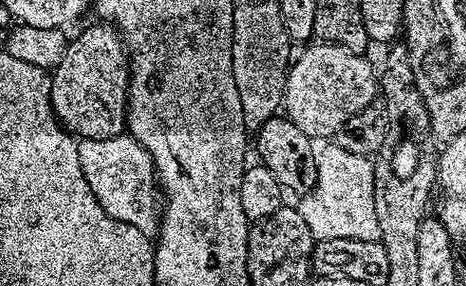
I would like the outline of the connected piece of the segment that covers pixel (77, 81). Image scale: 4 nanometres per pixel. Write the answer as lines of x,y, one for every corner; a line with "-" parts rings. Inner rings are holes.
95,22
80,36
71,36
66,41
64,56
50,73
51,109
60,126
79,140
124,135
128,75
125,49
119,34
110,24

